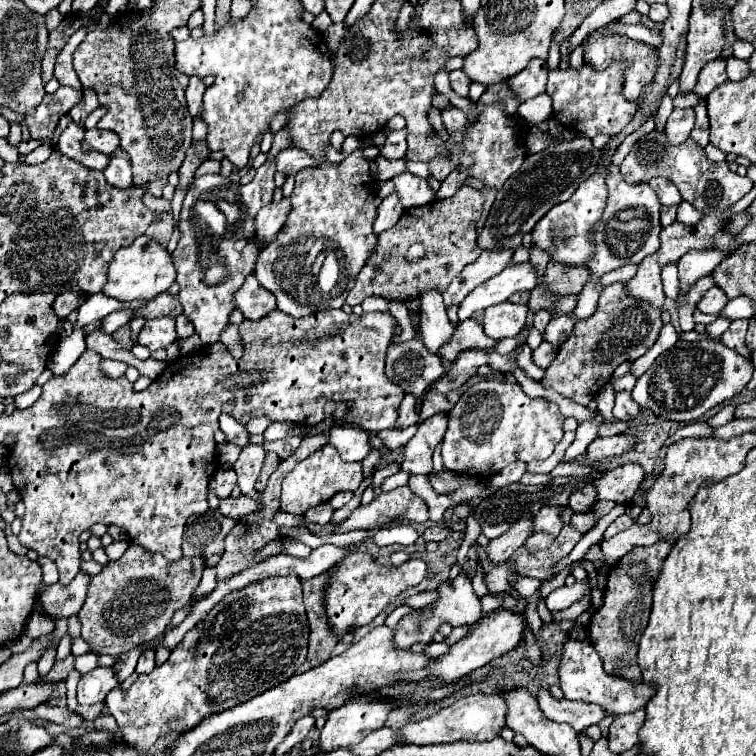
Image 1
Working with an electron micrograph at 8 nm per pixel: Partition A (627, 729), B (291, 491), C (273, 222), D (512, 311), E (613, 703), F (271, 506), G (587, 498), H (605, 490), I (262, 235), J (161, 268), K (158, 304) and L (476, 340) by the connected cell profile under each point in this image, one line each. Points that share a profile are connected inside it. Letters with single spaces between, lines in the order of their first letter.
A
B
C I
D
E
F
G
H
J
K
L

